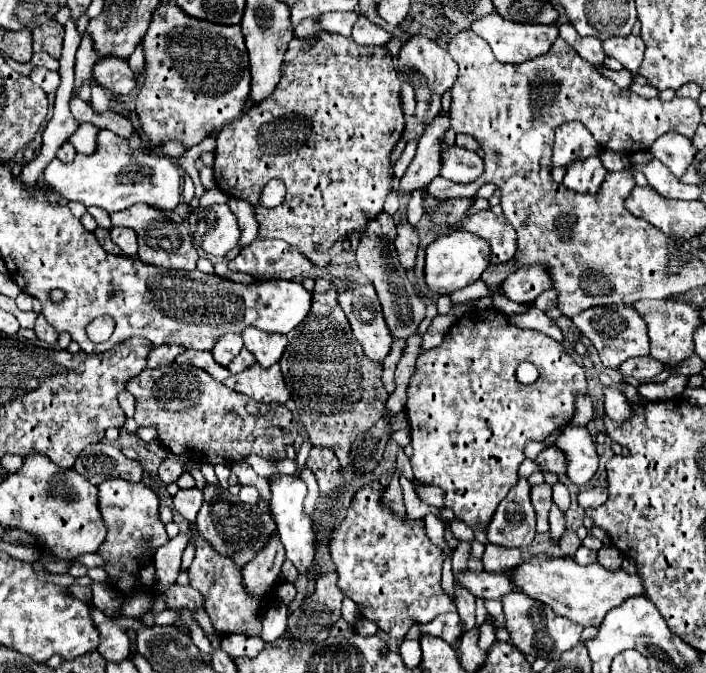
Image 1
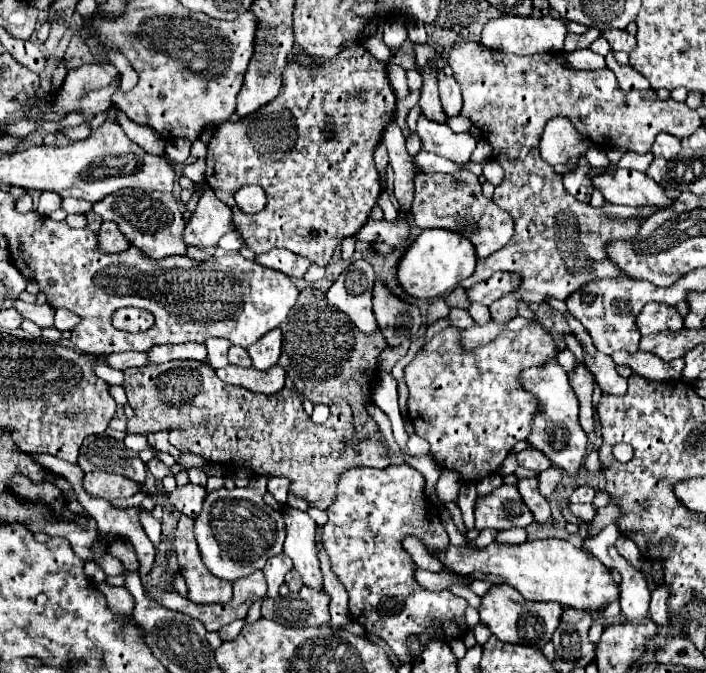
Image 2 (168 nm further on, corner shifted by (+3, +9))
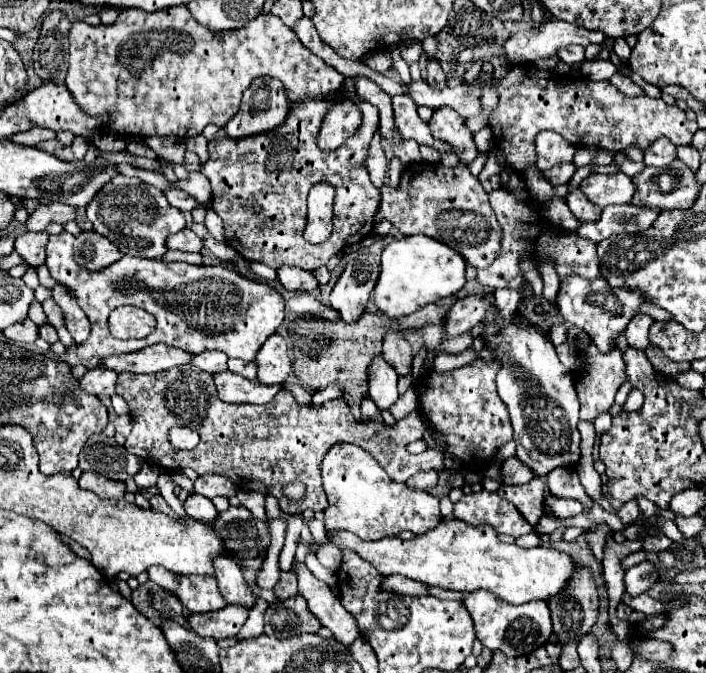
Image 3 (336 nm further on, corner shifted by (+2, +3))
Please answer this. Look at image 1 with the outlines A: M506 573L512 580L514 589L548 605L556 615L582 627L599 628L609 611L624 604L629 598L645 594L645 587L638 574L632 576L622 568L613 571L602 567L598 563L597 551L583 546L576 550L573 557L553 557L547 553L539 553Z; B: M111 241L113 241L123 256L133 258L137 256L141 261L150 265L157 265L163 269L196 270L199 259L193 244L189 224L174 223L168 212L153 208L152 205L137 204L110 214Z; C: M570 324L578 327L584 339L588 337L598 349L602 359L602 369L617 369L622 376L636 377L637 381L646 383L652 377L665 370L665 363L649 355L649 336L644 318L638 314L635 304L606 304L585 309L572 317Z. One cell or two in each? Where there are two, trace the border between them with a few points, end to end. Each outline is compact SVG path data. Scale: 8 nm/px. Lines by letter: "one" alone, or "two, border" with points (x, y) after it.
A: two, border (572, 558), (580, 565), (597, 562)
B: two, border (112, 227), (126, 226), (135, 232), (138, 245), (137, 255)
C: two, border (648, 355), (627, 358), (617, 368)

